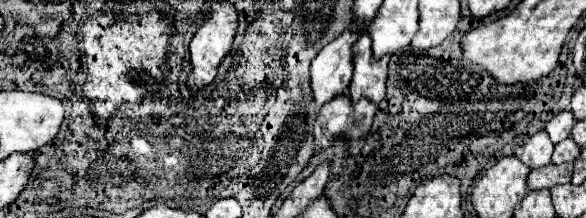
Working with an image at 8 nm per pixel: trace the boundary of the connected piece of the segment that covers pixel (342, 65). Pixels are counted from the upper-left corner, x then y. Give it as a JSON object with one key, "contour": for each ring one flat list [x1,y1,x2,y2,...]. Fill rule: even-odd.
{"contour":[[346,28,340,38,326,44,312,60,310,90,316,110,320,110,336,96,346,94,352,80,352,44,356,40,356,34]]}

